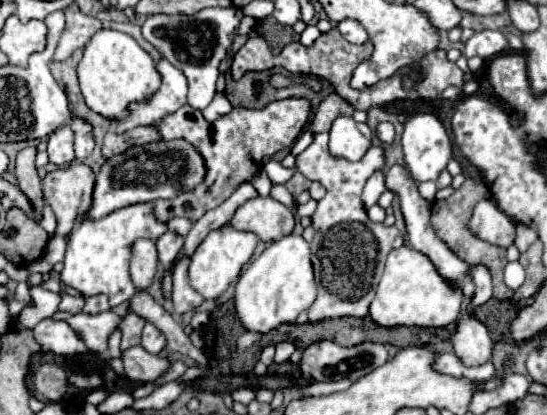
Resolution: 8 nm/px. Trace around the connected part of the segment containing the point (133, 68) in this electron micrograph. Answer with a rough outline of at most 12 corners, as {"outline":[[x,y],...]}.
{"outline":[[99,30],[77,66],[87,106],[109,120],[161,84],[131,36]]}

